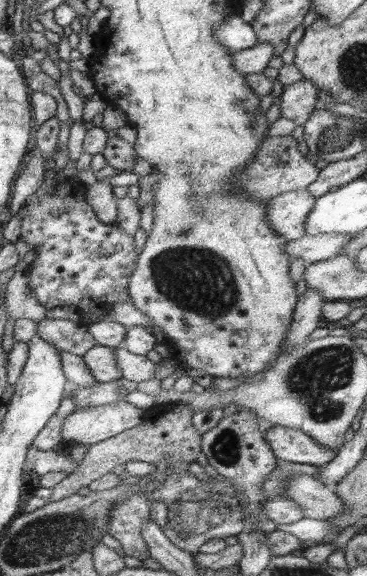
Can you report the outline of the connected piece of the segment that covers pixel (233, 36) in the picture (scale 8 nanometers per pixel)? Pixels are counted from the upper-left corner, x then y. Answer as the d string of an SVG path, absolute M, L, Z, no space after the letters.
M240 16L227 18L218 27L216 38L218 38L219 43L229 49L229 52L239 52L259 43L255 30L250 24L243 22Z

